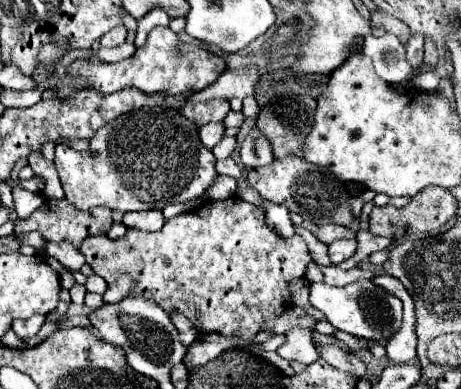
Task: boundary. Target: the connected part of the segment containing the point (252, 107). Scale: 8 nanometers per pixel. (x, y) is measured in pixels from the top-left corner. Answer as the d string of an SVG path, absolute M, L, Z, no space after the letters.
M246 97L243 100L242 112L245 115L245 118L254 119L257 117L260 108L254 97Z

